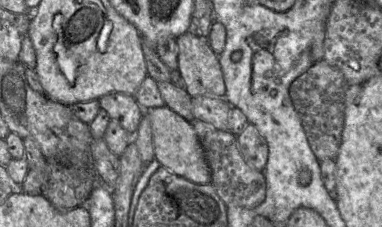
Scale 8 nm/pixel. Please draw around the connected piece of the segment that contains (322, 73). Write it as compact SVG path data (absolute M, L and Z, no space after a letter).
M324 59L314 62L289 87L289 96L297 112L308 143L316 158L335 160L342 139L345 120L345 92L348 84L343 73Z

